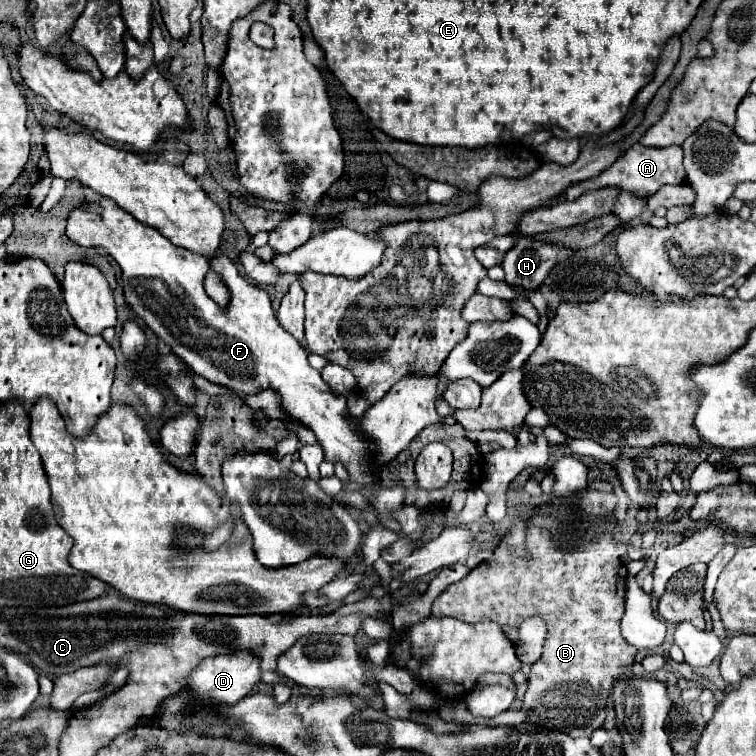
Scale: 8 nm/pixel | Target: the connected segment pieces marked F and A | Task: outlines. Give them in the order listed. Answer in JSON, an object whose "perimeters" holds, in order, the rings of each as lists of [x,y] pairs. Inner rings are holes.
{"perimeters":[[[[103,198],[101,206],[97,204],[83,204],[75,208],[69,214],[67,224],[67,236],[77,242],[79,246],[103,246],[107,252],[117,260],[117,264],[123,270],[123,290],[125,300],[133,308],[137,316],[145,320],[145,324],[165,342],[171,346],[173,354],[177,354],[195,374],[207,378],[209,382],[223,384],[231,388],[233,392],[245,396],[253,394],[259,388],[273,388],[283,396],[283,408],[291,414],[291,418],[307,424],[309,430],[315,432],[317,440],[321,442],[325,450],[325,460],[331,464],[343,464],[343,468],[349,474],[349,480],[359,486],[361,494],[367,498],[369,506],[379,514],[391,518],[397,510],[405,506],[405,488],[401,484],[393,486],[381,486],[379,480],[379,464],[375,456],[375,444],[371,444],[371,438],[367,438],[363,432],[359,432],[357,418],[347,410],[347,398],[343,394],[337,394],[329,388],[329,384],[323,382],[321,374],[313,370],[307,362],[307,350],[297,342],[287,330],[281,328],[277,314],[271,308],[269,294],[255,284],[249,284],[245,276],[239,276],[235,270],[235,264],[227,256],[215,256],[207,258],[201,254],[195,254],[187,248],[179,248],[171,244],[159,230],[145,226],[143,222],[135,220],[131,214],[123,212],[113,200]],[[207,272],[215,272],[223,284],[229,290],[229,302],[227,308],[219,306],[203,288]]],[[[639,142],[633,144],[611,168],[603,170],[599,176],[571,184],[567,188],[567,200],[575,200],[579,194],[587,192],[587,190],[597,190],[603,186],[617,186],[621,190],[629,190],[635,192],[639,196],[651,196],[653,192],[657,192],[663,184],[683,184],[685,180],[685,172],[683,172],[683,152],[681,146],[667,146],[667,148],[647,148],[641,146]]]]}

